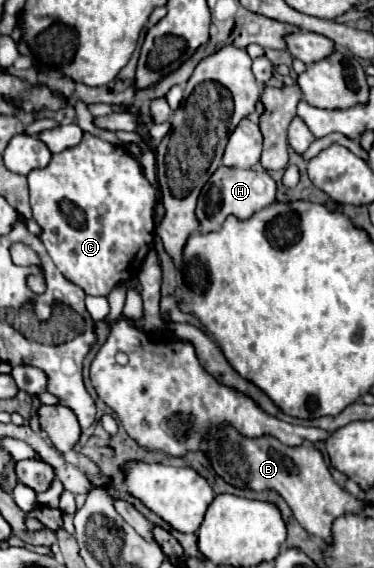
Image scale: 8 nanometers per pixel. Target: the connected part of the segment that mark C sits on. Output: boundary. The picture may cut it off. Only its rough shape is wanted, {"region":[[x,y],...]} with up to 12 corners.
{"region":[[84,133],[30,171],[40,239],[106,297],[152,247],[156,197]]}

